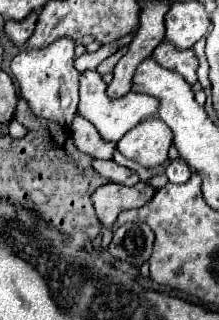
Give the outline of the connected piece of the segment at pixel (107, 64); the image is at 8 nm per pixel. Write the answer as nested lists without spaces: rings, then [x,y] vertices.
[[[125,46],[118,50],[115,54],[105,59],[99,64],[96,70],[103,76],[106,73],[113,72],[115,65],[118,63],[120,58],[126,54],[128,46]]]

